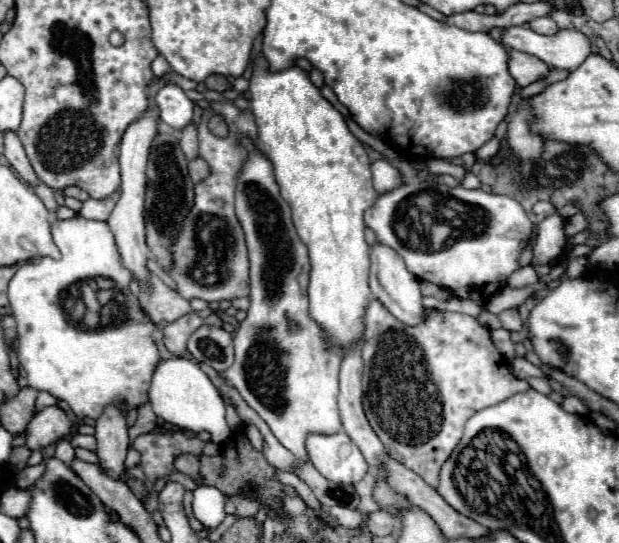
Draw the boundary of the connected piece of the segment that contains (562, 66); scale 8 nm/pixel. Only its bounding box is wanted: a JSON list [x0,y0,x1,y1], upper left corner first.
[502,26,592,72]

